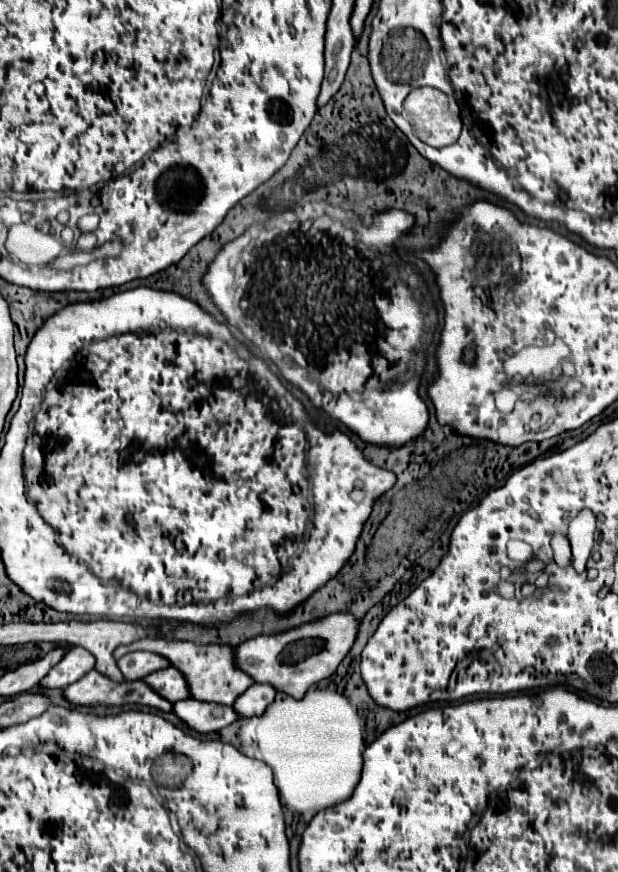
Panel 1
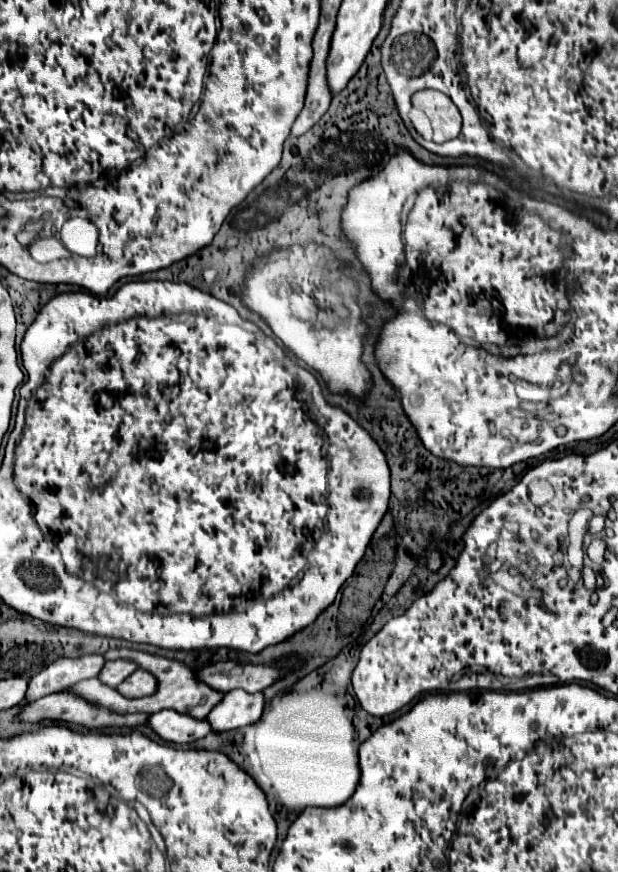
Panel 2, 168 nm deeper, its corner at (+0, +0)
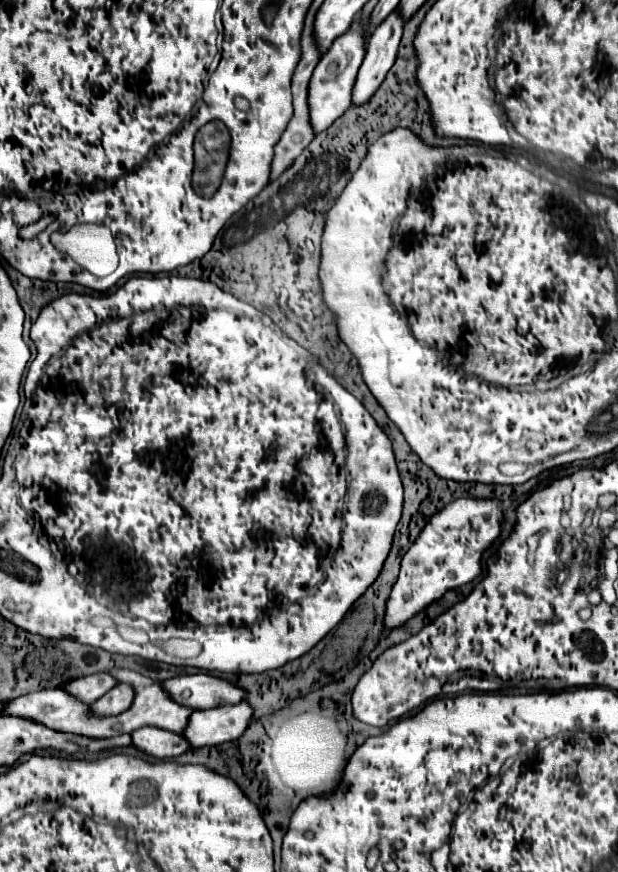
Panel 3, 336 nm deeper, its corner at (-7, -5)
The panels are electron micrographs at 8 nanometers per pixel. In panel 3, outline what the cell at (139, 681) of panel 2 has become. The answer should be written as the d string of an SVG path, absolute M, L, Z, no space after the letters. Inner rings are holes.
M116 684L110 692L106 692L102 698L98 698L90 706L90 714L96 718L106 718L106 716L116 716L126 710L134 700L134 690L128 684Z

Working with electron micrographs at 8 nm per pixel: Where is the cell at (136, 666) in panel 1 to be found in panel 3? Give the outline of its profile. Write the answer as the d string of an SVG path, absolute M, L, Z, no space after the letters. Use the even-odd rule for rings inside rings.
M102 672L102 674L94 674L94 676L84 676L84 678L78 678L78 680L70 680L68 684L62 686L62 690L68 692L70 696L78 698L84 704L92 704L100 696L104 696L110 688L114 688L114 686L116 686L116 680L108 672Z

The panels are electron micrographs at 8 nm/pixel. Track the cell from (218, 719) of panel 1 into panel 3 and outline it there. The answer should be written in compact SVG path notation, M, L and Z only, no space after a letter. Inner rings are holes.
M144 726L136 732L132 732L132 746L138 748L140 752L160 758L160 760L174 758L174 756L180 756L182 752L190 750L190 744L184 740L182 734L166 732L166 730L152 728L152 726Z

